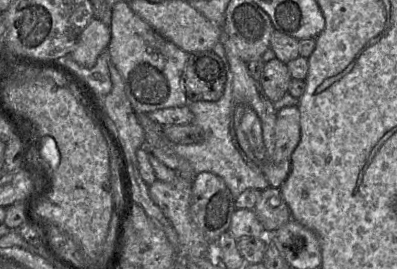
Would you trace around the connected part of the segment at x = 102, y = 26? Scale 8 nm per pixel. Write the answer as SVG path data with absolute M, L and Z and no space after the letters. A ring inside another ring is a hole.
M95 16L81 32L70 56L79 65L91 68L96 64L99 55L107 49L110 41L110 27Z

